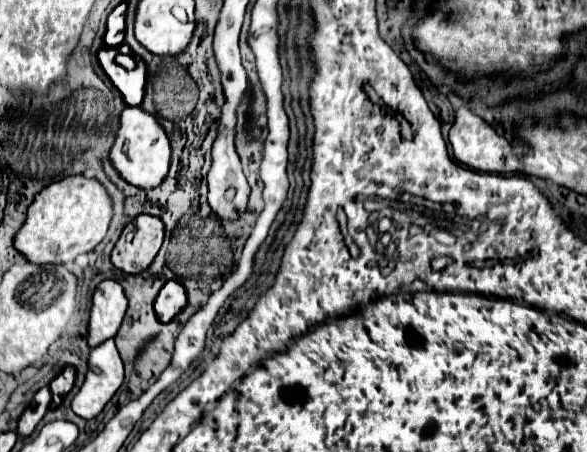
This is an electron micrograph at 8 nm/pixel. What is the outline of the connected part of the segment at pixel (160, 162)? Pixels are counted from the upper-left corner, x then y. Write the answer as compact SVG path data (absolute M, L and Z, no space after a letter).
M123 107L119 115L119 131L115 137L115 143L109 151L109 159L117 173L131 185L139 189L153 189L161 185L163 177L169 171L171 163L171 145L163 131L163 127L157 123L153 115L143 111L141 107Z

